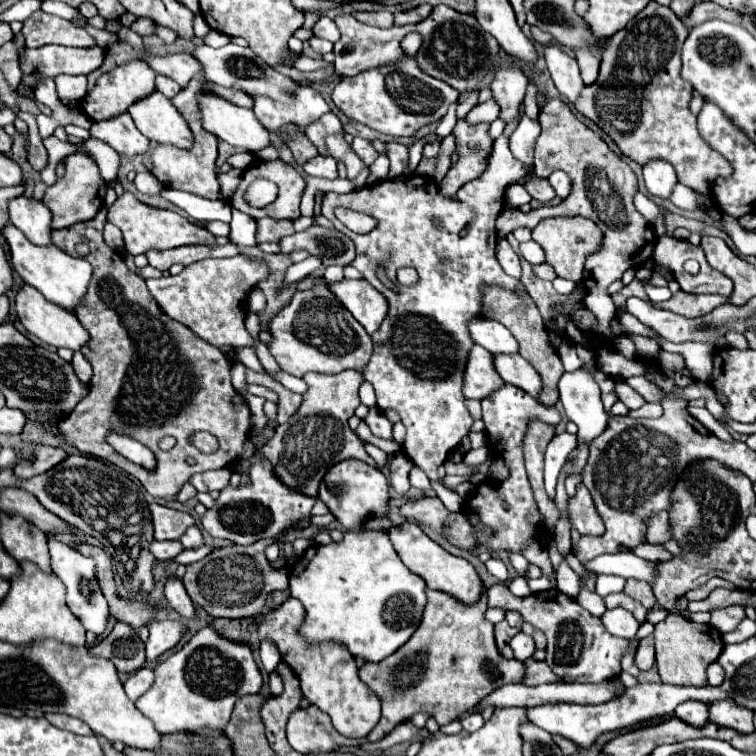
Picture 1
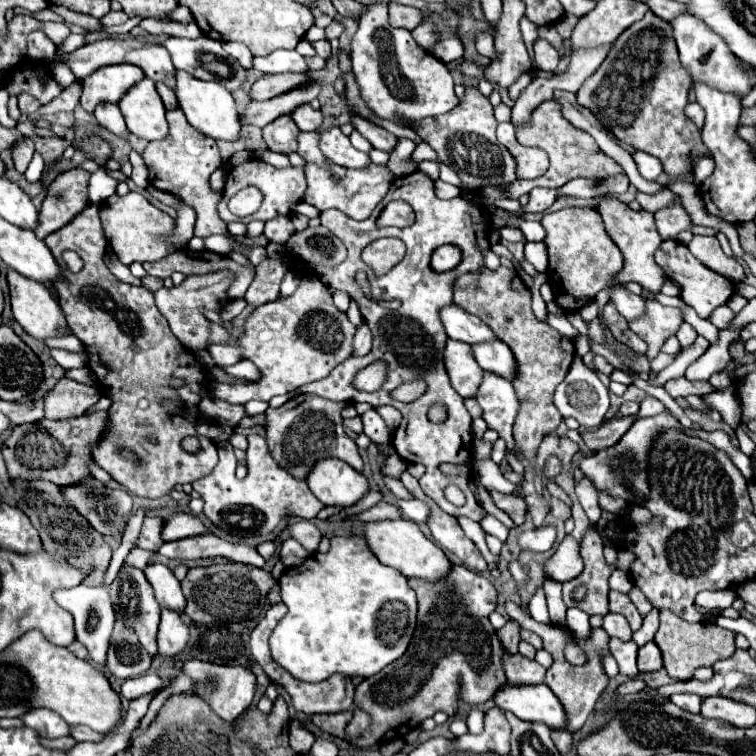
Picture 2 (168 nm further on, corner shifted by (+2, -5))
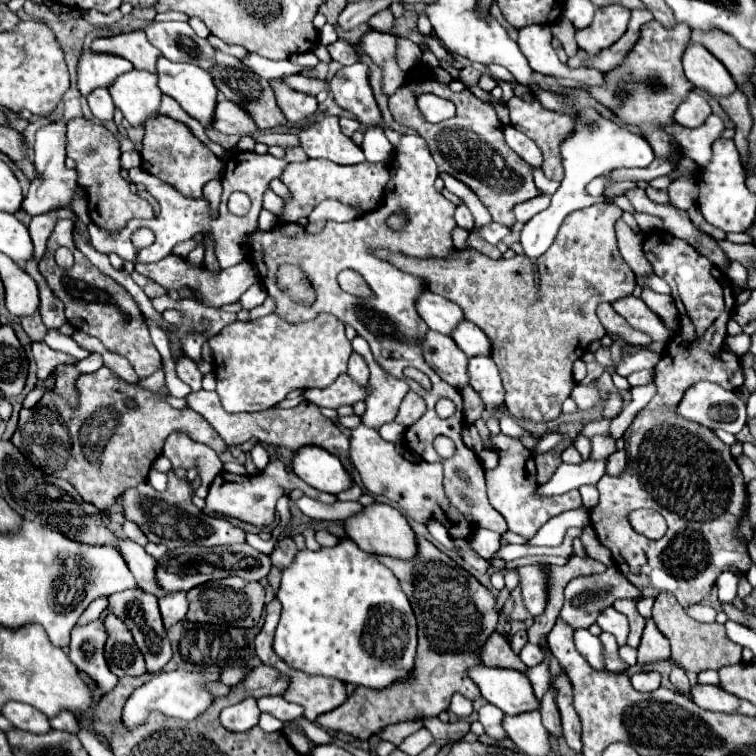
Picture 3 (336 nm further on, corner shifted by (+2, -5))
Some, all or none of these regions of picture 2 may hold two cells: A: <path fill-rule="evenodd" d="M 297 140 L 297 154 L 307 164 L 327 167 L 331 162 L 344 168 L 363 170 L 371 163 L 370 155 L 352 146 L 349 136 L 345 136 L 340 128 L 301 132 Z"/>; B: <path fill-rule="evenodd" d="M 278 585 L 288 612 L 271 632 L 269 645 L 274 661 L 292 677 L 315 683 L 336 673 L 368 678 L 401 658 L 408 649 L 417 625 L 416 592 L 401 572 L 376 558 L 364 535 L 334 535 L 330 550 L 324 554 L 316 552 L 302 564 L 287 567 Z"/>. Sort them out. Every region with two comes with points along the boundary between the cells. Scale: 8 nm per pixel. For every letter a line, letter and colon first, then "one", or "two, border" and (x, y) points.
A: two, border (321, 131), (319, 147), (330, 161)
B: one

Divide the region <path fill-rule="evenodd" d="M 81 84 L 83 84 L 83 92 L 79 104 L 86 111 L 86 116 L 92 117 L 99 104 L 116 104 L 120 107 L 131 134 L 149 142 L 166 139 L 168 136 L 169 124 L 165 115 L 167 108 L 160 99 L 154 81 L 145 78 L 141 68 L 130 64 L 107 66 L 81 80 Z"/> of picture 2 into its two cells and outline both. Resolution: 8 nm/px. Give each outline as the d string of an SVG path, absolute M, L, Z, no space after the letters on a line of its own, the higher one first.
M116 64L96 70L94 74L81 80L83 84L82 97L79 104L86 111L86 116L92 117L99 104L116 104L131 88L144 80L141 68L130 64Z
M144 77L141 83L136 84L120 99L120 103L117 106L120 107L122 115L124 115L125 124L127 124L128 131L131 134L135 134L138 138L143 138L149 142L166 139L166 136L168 136L169 124L165 115L167 108L164 107L164 103L162 103L152 79Z

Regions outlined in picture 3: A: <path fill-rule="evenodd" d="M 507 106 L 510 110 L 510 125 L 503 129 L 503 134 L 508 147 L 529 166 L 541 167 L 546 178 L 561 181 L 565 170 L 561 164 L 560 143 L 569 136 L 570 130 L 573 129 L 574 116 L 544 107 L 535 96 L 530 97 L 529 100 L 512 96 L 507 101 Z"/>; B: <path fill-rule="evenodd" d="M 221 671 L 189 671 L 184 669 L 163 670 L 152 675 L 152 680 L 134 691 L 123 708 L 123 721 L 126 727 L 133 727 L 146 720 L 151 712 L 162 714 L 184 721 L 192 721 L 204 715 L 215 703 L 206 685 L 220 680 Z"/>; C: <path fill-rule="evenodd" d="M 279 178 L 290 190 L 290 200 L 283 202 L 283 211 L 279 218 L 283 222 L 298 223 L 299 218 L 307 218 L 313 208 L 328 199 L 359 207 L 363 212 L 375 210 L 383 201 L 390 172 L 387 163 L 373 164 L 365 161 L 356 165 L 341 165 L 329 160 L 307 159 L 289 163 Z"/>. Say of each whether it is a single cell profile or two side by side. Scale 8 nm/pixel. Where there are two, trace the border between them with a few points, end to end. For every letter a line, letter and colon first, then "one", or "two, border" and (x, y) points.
A: two, border (510, 125), (519, 129), (540, 150), (541, 166)
B: one
C: one

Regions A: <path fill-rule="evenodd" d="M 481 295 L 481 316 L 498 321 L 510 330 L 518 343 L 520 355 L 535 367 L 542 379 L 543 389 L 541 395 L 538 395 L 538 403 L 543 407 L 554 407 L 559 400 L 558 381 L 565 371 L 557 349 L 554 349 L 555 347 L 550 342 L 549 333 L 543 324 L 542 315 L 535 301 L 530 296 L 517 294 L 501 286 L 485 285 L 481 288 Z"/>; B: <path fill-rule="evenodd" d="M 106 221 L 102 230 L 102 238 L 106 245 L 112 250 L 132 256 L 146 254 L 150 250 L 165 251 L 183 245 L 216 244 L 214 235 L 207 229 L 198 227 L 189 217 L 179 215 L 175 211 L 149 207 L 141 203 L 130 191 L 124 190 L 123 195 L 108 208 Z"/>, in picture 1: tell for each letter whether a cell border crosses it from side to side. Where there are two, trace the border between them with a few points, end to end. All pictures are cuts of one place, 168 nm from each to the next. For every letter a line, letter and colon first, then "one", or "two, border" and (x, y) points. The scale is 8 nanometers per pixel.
A: one
B: two, border (107, 222), (111, 222), (121, 232), (123, 251)

